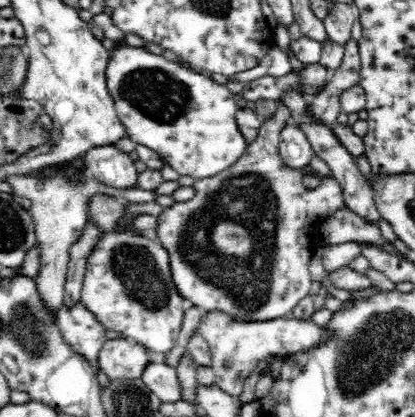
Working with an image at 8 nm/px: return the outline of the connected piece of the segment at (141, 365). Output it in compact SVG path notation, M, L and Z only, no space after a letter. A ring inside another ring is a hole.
M108 339L96 359L98 371L105 373L110 381L140 379L149 363L147 348L131 339Z

